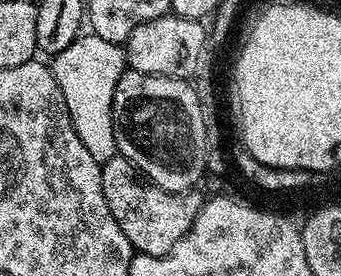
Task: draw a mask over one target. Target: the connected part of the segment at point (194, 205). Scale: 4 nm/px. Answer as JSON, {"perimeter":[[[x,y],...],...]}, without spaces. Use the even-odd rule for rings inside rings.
{"perimeter":[[[118,155],[102,162],[101,191],[105,195],[105,203],[109,203],[109,211],[113,211],[113,219],[117,219],[121,231],[125,231],[125,239],[129,239],[132,250],[145,255],[165,255],[173,251],[189,227],[193,227],[204,202],[204,198],[198,197],[195,191],[174,193],[158,189],[141,179],[135,166]]]}

